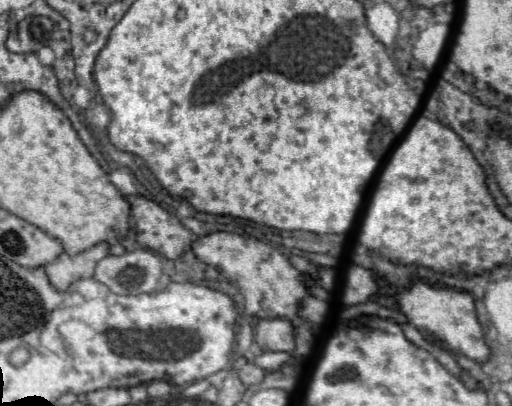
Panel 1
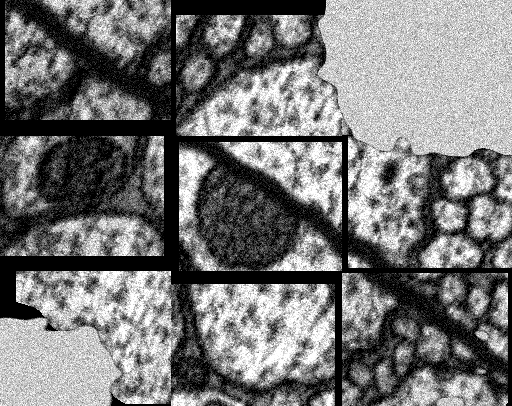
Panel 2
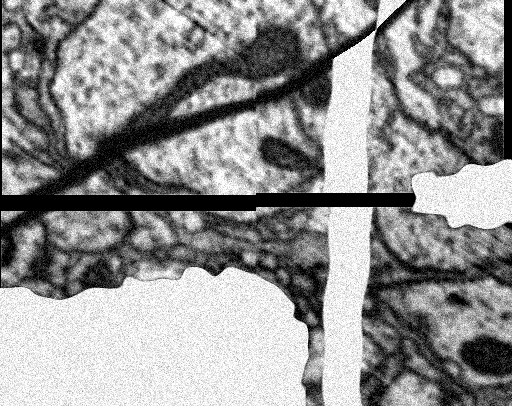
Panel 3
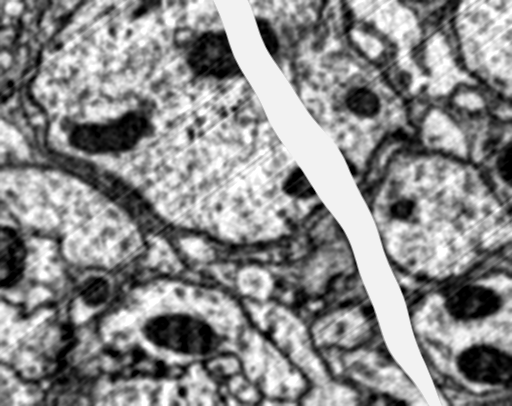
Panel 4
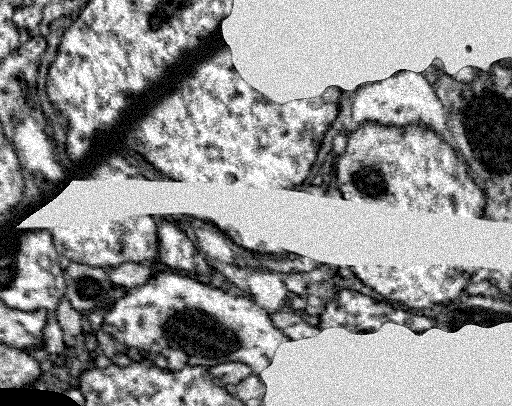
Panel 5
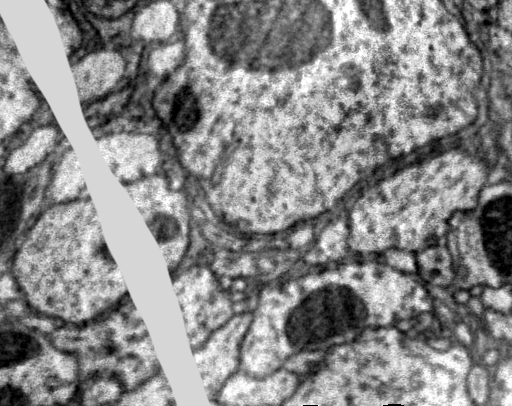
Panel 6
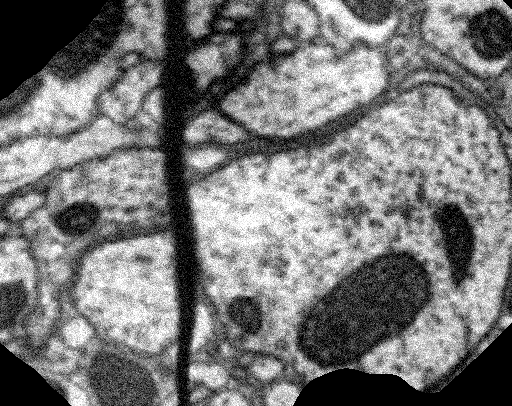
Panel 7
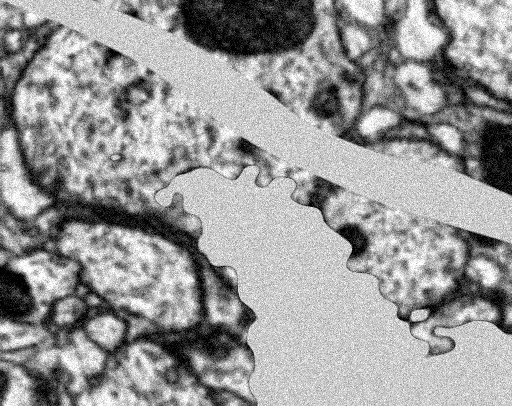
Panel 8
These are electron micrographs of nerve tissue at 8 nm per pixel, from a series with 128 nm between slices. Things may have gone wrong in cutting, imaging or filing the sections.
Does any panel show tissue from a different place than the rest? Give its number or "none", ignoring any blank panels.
2

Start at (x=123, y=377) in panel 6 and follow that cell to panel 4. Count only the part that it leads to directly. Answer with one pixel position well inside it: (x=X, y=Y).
(x=347, y=326)

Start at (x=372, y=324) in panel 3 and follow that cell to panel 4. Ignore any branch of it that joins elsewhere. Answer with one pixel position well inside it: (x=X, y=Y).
(x=370, y=369)

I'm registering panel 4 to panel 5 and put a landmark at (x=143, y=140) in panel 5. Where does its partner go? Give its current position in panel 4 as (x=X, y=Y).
(x=149, y=189)

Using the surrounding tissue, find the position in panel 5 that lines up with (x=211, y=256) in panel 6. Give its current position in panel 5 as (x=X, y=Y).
(x=319, y=278)

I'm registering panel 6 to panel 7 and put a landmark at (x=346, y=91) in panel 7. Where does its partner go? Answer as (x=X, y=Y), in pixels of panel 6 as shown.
(x=420, y=186)

